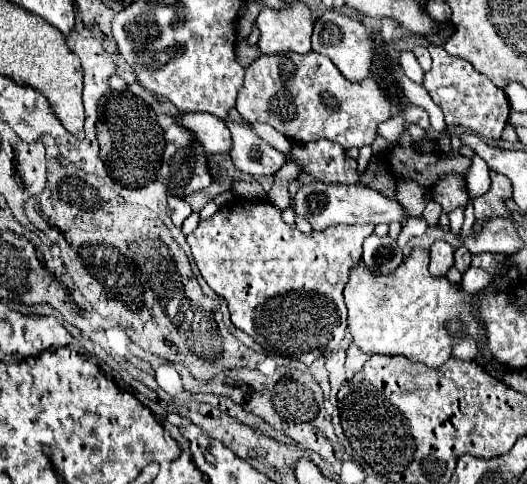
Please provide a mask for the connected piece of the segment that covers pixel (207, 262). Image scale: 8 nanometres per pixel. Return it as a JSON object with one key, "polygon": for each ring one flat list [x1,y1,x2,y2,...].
{"polygon":[[233,199,209,219,201,219,199,227,187,235,187,241,203,279,227,301,233,325,253,337,267,353,311,365,317,357,335,351,345,337,347,309,343,303,343,287,349,269,361,259,365,237,369,237,373,229,375,225,335,225,323,231,303,233,297,225,287,225,279,207,271,207,271,203]]}

